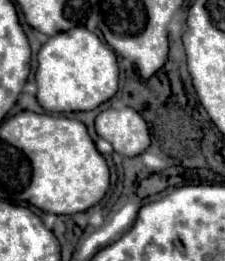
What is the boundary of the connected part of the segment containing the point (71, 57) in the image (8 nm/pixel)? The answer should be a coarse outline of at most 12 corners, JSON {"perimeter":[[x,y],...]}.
{"perimeter":[[84,26],[38,52],[46,112],[94,110],[118,90],[114,50]]}

